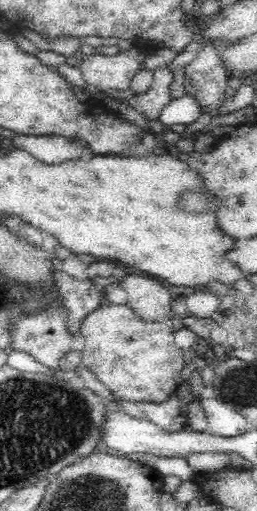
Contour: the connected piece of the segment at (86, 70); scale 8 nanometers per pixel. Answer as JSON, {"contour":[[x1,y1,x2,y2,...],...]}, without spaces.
{"contour":[[132,46,112,56,99,52,87,55,80,64,80,70,85,84,103,94,107,90,129,89,141,64,141,51]]}

